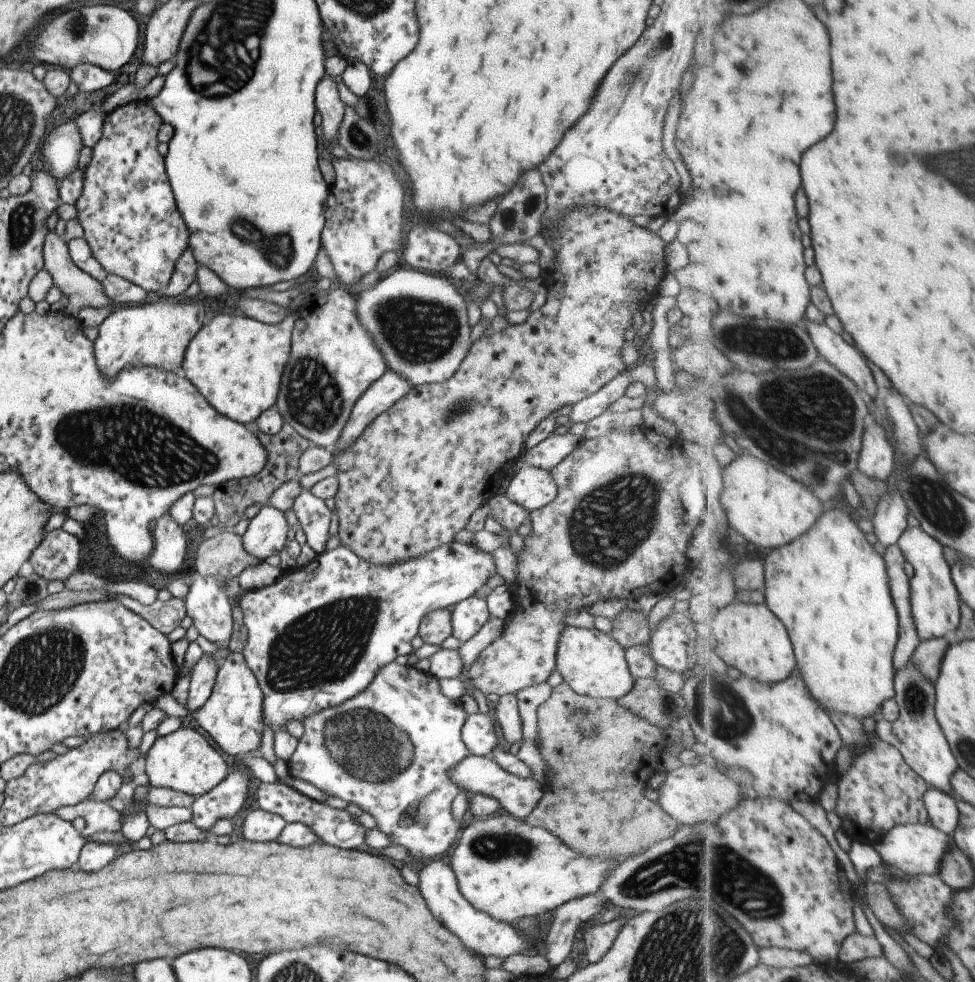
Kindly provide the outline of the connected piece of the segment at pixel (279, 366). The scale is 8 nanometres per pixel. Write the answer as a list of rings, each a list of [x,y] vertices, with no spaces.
[[[299,310],[278,324],[232,314],[209,317],[186,348],[182,374],[217,412],[230,420],[253,425],[277,401],[282,372],[290,360],[292,329]]]

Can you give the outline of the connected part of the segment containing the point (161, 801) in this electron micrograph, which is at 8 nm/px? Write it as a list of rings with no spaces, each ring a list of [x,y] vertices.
[[[150,786],[142,801],[134,797],[133,794],[130,808],[121,814],[122,822],[125,817],[133,814],[137,815],[142,811],[146,812],[149,807],[190,807],[196,802],[196,799],[196,796],[190,796],[190,794],[184,794],[184,792],[178,792],[171,788],[154,788]]]

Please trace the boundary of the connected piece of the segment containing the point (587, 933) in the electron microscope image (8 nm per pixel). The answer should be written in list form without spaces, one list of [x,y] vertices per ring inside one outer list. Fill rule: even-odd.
[[[615,918],[603,924],[586,926],[584,932],[582,932],[585,946],[582,950],[582,956],[586,957],[590,963],[598,962],[612,948],[618,932],[622,930],[622,926],[626,922],[628,920],[624,918]]]

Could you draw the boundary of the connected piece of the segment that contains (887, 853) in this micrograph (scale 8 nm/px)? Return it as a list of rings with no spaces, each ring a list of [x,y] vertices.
[[[932,822],[928,824],[909,824],[896,826],[894,830],[888,831],[884,840],[871,843],[881,854],[883,862],[888,866],[896,866],[904,870],[906,874],[924,874],[938,876],[942,874],[942,864],[948,852],[958,846],[953,836],[940,830]]]

